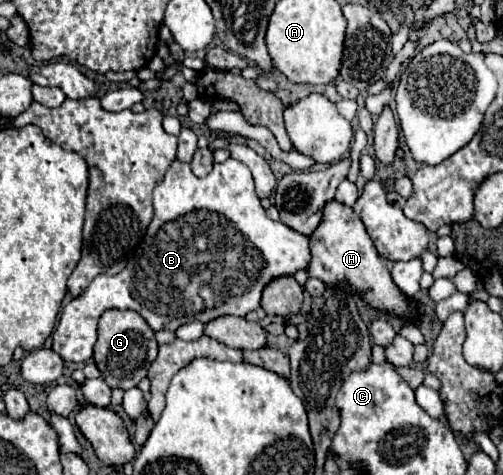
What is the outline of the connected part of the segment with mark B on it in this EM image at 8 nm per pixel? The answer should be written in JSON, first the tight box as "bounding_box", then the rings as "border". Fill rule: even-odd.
{"bounding_box":[52,158,310,362],"border":[[[228,158],[222,164],[214,164],[208,176],[196,178],[190,170],[190,164],[174,160],[166,172],[166,178],[154,188],[154,218],[148,226],[144,248],[132,262],[128,262],[128,266],[120,274],[96,276],[84,294],[72,298],[64,306],[60,322],[52,334],[52,350],[66,362],[88,362],[98,340],[98,318],[110,308],[136,310],[154,332],[176,330],[194,320],[208,324],[226,314],[246,316],[250,310],[260,308],[262,290],[274,278],[294,276],[298,270],[306,270],[308,264],[310,236],[304,236],[288,228],[286,224],[274,222],[266,216],[254,190],[252,174],[242,162]]]}

